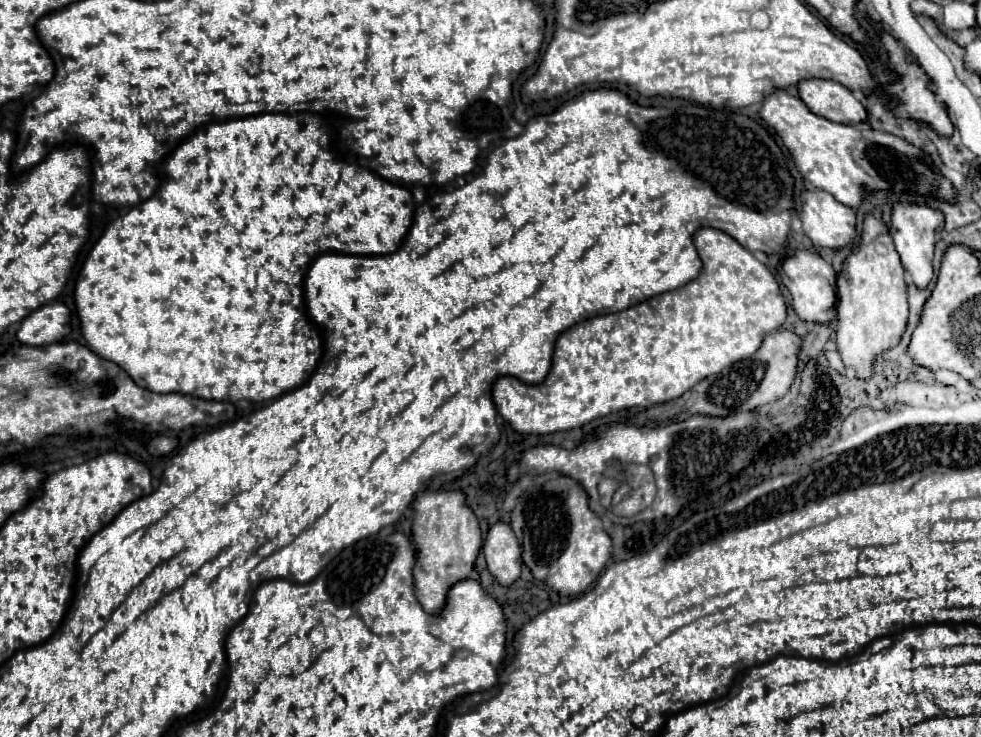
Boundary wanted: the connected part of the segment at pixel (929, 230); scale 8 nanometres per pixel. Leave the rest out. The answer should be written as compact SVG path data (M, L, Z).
M897 202L893 206L893 216L891 216L891 238L895 242L895 248L901 256L901 264L905 272L911 276L911 282L923 290L929 286L933 280L933 248L937 244L937 238L943 230L943 214L937 210L931 210L929 206L915 206L915 204L905 204Z

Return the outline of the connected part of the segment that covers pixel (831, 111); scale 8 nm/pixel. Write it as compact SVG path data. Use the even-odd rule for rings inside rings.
M803 80L799 96L813 114L839 124L861 124L867 120L865 106L839 82L833 80Z

